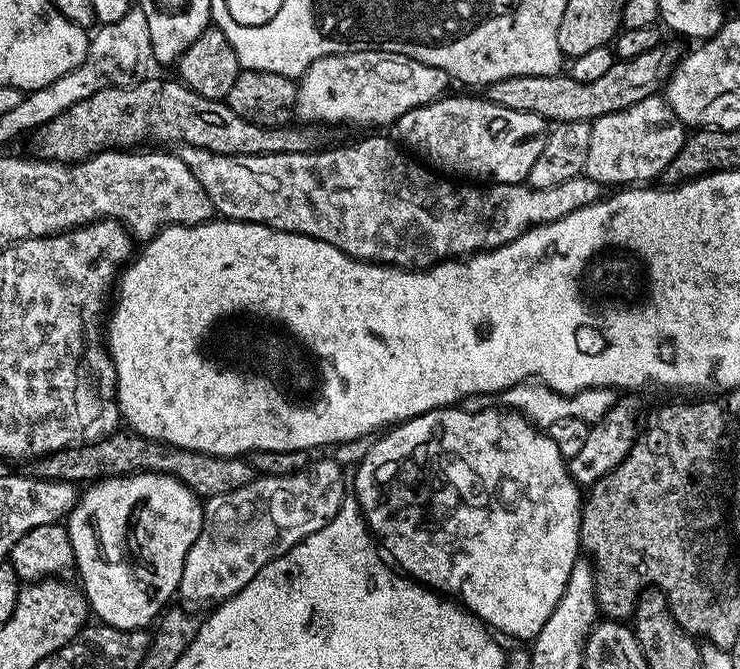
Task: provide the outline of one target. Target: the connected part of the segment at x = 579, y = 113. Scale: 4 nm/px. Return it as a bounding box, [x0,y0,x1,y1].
[486,42,682,122]

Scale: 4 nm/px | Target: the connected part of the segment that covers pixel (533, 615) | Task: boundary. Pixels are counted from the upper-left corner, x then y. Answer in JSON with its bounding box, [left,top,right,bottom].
[354,406,582,642]

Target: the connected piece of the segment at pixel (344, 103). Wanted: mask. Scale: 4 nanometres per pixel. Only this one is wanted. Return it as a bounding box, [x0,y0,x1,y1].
[295,52,450,130]

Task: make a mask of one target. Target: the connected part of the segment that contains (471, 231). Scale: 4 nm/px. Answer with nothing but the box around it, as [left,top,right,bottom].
[179,134,602,268]

